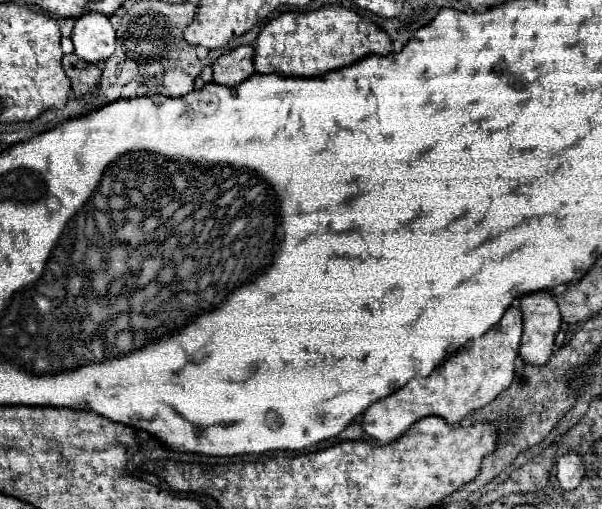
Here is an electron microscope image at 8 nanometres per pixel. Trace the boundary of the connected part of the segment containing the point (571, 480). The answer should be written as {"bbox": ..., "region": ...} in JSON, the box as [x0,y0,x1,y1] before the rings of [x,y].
{"bbox":[556,452,586,490],"region":[[[568,452],[564,454],[558,464],[556,464],[556,478],[562,488],[572,490],[582,482],[582,476],[586,472],[586,466],[582,462],[582,456],[578,452]]]}

